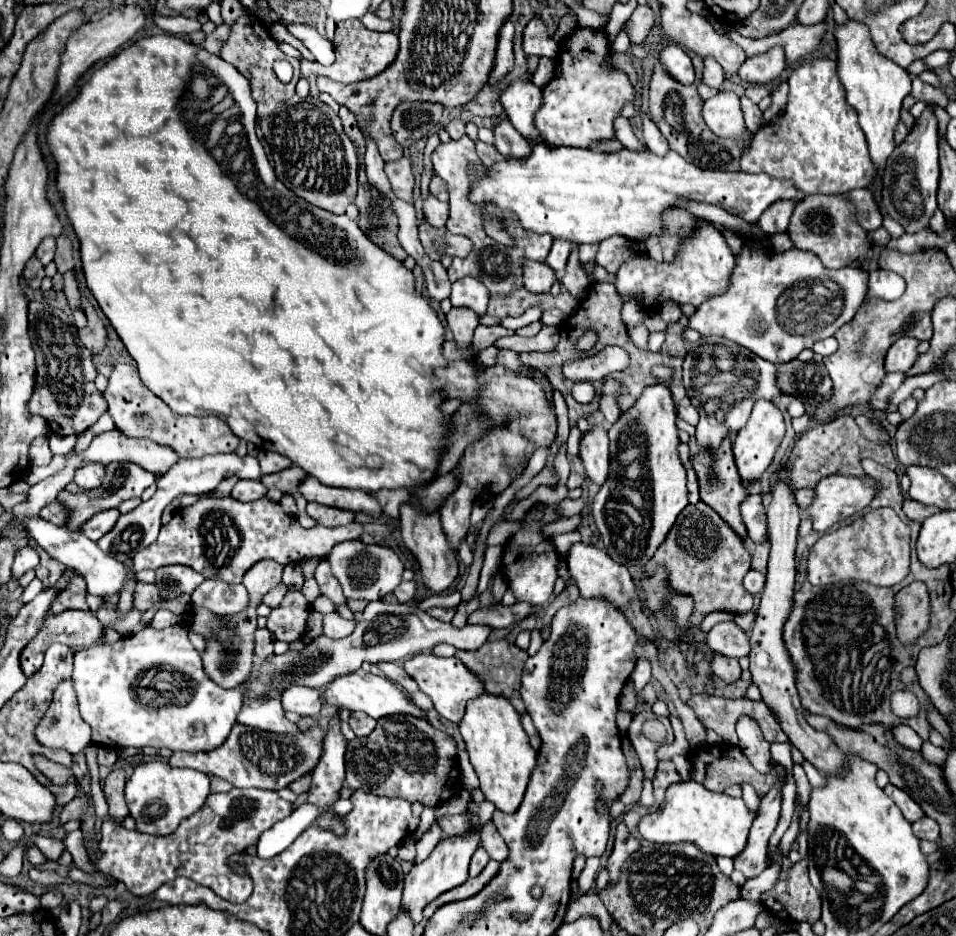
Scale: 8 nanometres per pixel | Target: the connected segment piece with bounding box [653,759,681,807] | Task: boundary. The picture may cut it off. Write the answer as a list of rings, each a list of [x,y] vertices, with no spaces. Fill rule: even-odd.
[[[663,759],[663,767],[659,767],[657,775],[655,775],[655,781],[653,781],[653,787],[655,787],[655,807],[659,807],[659,803],[663,803],[663,797],[665,797],[665,791],[671,783],[681,783],[681,777],[673,765],[671,759]]]

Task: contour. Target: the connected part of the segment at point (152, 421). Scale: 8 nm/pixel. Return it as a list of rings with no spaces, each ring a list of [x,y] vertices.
[[[117,363],[113,367],[111,377],[109,377],[109,387],[107,387],[107,391],[103,395],[105,395],[107,403],[109,403],[107,413],[115,419],[115,425],[123,435],[127,435],[127,437],[147,437],[147,439],[151,439],[155,443],[171,447],[183,459],[187,459],[187,457],[205,457],[205,455],[215,455],[215,453],[233,453],[237,449],[237,445],[239,445],[239,437],[215,415],[205,415],[205,417],[175,415],[163,401],[159,401],[157,395],[151,395],[151,391],[141,383],[135,365]]]

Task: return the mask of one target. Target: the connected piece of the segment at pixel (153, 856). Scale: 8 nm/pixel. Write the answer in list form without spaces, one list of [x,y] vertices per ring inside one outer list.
[[[231,789],[227,793],[211,793],[205,805],[195,815],[183,819],[177,831],[167,837],[127,831],[113,819],[105,819],[93,865],[97,871],[125,883],[135,897],[149,897],[163,883],[183,875],[209,887],[225,901],[243,903],[251,895],[253,885],[245,885],[245,879],[229,869],[227,855],[255,845],[263,831],[285,819],[289,813],[291,803],[283,801],[275,791]]]

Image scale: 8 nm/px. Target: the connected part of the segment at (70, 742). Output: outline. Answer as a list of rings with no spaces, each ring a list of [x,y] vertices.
[[[71,679],[59,683],[49,709],[35,727],[35,739],[49,749],[81,753],[91,743],[91,729],[83,723]]]

